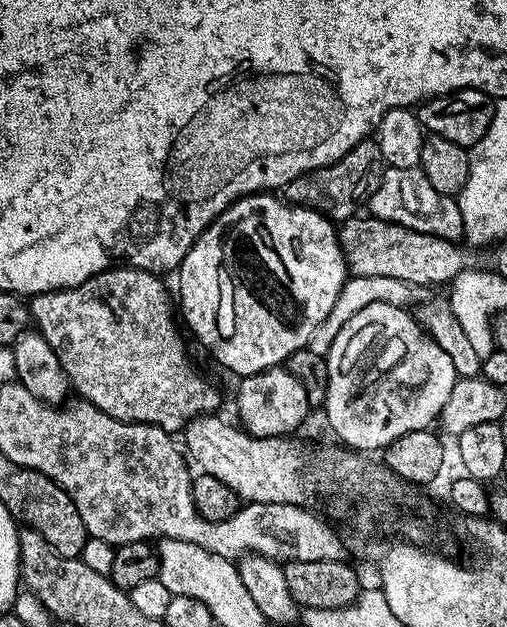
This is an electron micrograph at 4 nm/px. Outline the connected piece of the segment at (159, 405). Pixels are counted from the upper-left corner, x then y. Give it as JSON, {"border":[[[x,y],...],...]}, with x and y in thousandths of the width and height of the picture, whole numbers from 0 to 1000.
{"border":[[[241,423],[237,427],[217,427],[199,437],[189,437],[183,443],[174,443],[164,453],[148,459],[130,463],[103,463],[91,469],[67,469],[55,477],[57,506],[73,531],[93,542],[116,568],[116,581],[124,593],[136,603],[136,614],[146,624],[152,622],[162,636],[174,638],[181,648],[195,649],[203,659],[221,667],[233,667],[239,673],[286,673],[294,679],[312,679],[335,689],[355,687],[369,675],[383,667],[412,663],[422,659],[420,654],[436,641],[436,628],[428,622],[418,622],[385,592],[373,585],[373,571],[365,566],[365,552],[357,547],[357,533],[349,528],[349,520],[341,515],[341,501],[345,507],[345,488],[333,483],[333,469],[325,464],[325,456],[318,451],[320,445],[294,431],[268,431],[264,424]]]}

